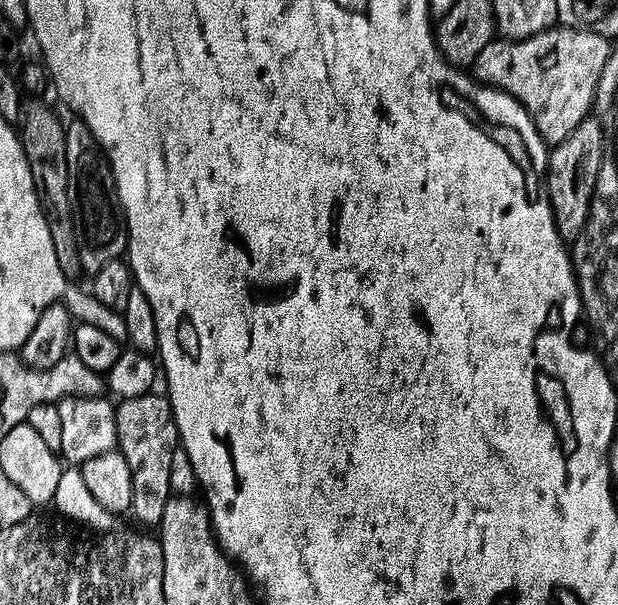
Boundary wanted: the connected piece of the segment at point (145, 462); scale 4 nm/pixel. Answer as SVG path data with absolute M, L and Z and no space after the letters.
M152 392L124 398L115 406L117 440L115 445L125 456L129 472L133 472L133 500L130 517L140 522L140 527L158 527L165 516L165 504L173 497L169 482L169 468L175 449L180 447L177 424L173 420L173 408L166 393Z

